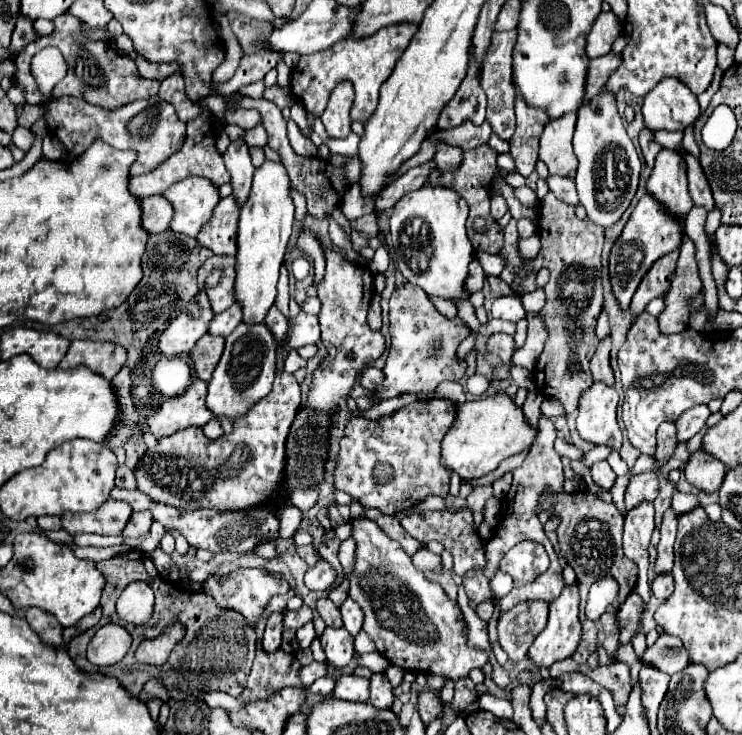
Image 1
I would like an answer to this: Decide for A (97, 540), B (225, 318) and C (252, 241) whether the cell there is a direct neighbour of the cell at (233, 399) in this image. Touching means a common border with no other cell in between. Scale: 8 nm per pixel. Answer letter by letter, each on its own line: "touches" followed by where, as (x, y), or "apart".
A: apart
B: touches (232, 330)
C: touches (251, 323)

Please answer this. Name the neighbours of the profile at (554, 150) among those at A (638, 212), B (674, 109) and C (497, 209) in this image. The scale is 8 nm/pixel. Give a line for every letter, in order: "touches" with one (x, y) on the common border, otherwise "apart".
A: apart
B: apart
C: apart

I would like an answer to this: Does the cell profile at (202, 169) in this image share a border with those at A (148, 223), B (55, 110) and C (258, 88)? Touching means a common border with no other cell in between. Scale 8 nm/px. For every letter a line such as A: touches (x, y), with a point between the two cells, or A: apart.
A: touches (151, 195)
B: touches (167, 157)
C: apart

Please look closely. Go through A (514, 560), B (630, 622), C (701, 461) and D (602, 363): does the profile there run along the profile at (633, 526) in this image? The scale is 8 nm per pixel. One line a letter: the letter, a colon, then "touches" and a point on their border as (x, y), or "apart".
A: apart
B: touches (640, 600)
C: apart
D: apart

